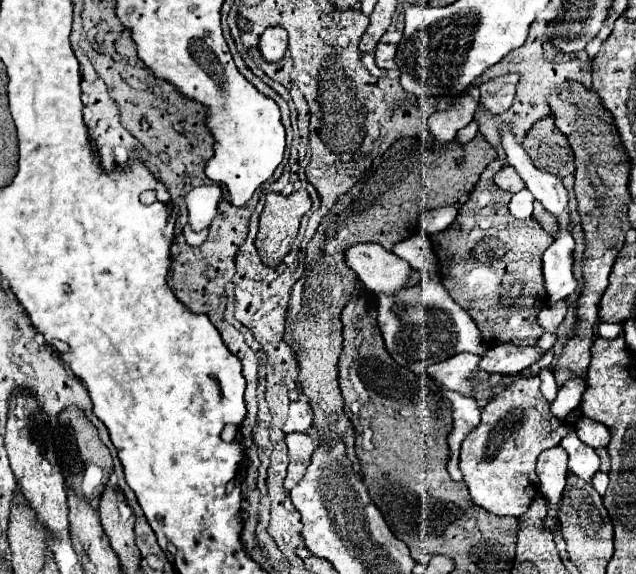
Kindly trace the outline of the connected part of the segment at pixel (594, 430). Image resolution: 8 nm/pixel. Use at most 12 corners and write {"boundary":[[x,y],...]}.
{"boundary":[[588,417],[576,421],[578,437],[590,447],[606,447],[610,431]]}

